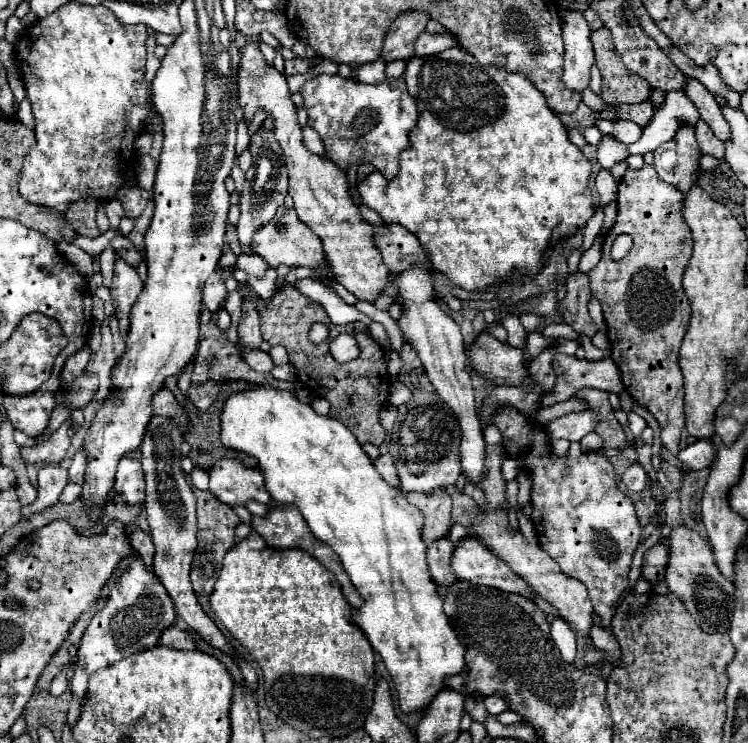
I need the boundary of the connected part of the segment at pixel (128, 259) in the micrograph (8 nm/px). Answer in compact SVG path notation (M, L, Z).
M115 249L117 255L121 255L121 259L127 263L127 265L133 265L137 267L137 263L141 261L141 253L135 251L135 249Z

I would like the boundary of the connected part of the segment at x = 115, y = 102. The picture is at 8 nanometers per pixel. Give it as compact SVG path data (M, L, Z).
M63 5L49 17L37 19L27 29L23 41L15 43L15 65L21 73L37 121L37 145L27 153L19 181L19 195L25 201L47 205L63 213L79 195L93 195L105 201L119 199L127 217L139 217L145 211L151 195L135 189L137 183L133 171L133 141L143 133L151 115L149 89L143 87L147 57L145 39L145 25L121 25L113 11L103 5Z

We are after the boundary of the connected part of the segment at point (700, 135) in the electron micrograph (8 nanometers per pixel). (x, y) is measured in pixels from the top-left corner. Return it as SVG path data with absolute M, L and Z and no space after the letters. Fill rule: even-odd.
M699 119L695 123L695 131L697 131L697 141L699 141L699 147L701 147L701 153L713 155L715 159L723 159L725 157L723 141L713 135L713 131L709 129L709 125L703 119Z

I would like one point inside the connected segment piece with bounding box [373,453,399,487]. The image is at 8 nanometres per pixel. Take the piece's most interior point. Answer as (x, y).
(384, 465)

